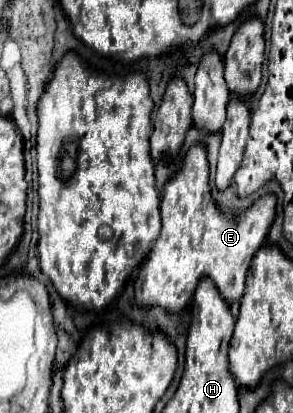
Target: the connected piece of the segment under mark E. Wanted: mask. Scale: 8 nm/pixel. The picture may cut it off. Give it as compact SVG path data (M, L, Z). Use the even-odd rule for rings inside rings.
M196 143L186 153L182 167L162 191L162 233L138 269L134 283L138 305L160 305L170 313L182 311L194 295L200 277L210 277L220 295L230 303L242 297L244 279L254 253L264 245L274 221L276 197L264 195L240 215L230 215L212 201L208 185L206 145Z

